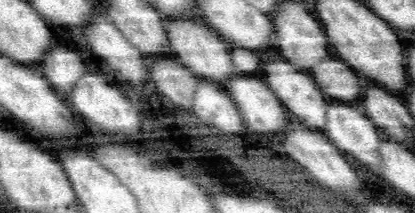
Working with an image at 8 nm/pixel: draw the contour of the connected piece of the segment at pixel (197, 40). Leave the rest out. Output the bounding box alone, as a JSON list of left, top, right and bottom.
[163,17,236,85]

